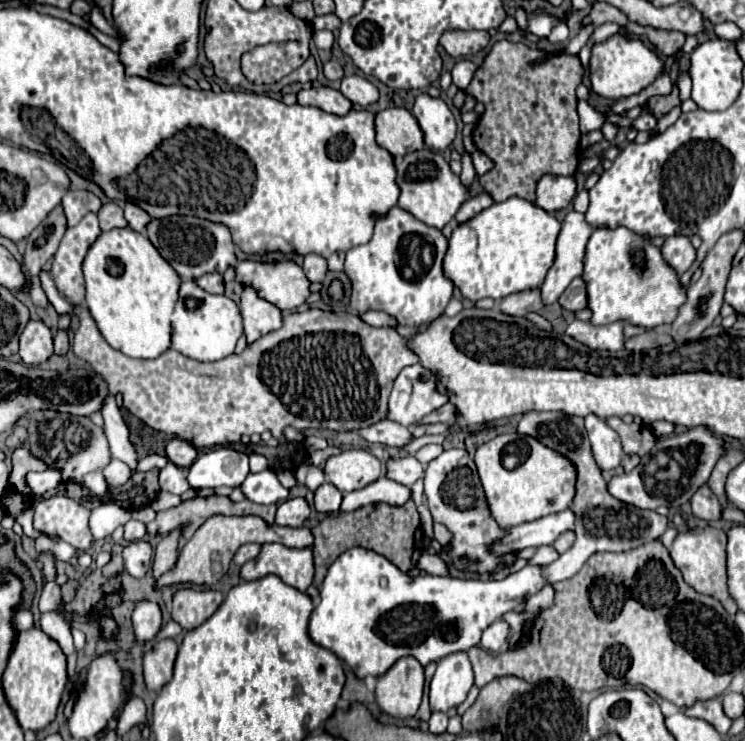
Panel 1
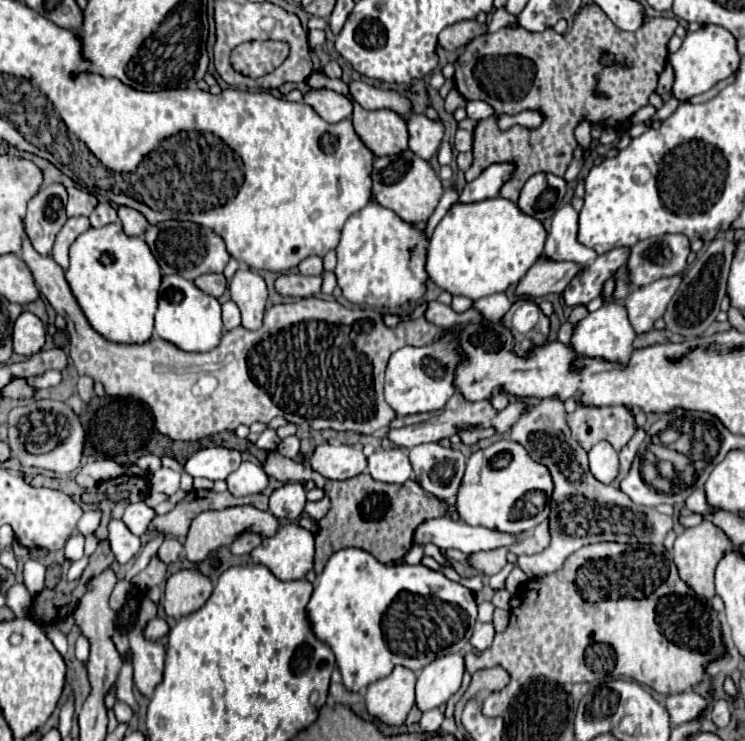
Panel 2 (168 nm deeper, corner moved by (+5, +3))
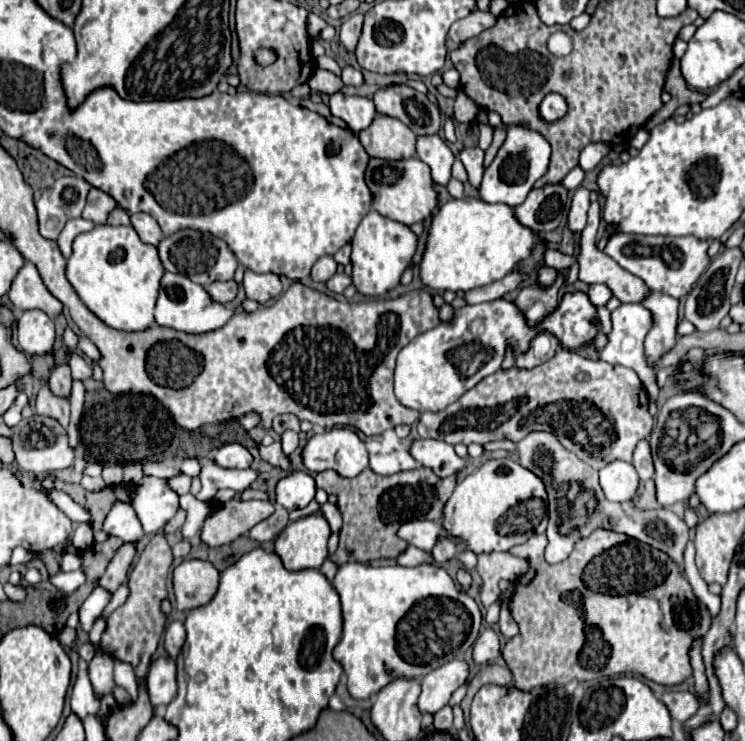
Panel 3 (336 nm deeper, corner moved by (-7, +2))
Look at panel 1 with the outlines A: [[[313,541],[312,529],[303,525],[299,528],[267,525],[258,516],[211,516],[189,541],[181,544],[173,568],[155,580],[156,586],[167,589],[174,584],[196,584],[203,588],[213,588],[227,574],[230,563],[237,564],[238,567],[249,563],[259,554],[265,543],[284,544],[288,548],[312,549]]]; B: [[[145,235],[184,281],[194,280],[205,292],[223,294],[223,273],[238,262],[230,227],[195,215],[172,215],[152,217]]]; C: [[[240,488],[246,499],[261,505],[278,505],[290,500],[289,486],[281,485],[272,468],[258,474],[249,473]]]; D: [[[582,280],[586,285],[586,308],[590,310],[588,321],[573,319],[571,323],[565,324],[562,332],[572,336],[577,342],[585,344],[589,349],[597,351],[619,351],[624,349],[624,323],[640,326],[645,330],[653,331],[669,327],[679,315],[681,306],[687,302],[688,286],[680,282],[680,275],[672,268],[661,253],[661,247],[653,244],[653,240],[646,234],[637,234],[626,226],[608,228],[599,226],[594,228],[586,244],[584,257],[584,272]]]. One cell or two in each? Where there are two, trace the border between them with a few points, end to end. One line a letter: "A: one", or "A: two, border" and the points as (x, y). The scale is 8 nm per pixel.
A: two, border (261, 545), (255, 542), (243, 543), (234, 552), (231, 558), (232, 562)
B: two, border (222, 275), (218, 272), (208, 272), (193, 279)
C: one
D: two, border (588, 322), (593, 325), (611, 322), (623, 323)

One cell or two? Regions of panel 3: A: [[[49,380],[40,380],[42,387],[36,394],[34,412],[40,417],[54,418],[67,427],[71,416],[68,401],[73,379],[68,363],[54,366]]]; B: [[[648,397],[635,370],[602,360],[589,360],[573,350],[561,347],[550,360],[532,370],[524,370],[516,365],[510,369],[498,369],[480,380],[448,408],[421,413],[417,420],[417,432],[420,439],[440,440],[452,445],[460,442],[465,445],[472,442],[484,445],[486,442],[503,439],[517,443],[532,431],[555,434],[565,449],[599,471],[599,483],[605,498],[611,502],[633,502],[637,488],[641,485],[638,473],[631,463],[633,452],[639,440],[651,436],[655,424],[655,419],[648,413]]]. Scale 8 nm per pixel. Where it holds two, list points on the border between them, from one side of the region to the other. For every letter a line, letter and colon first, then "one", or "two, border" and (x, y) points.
A: two, border (49, 380), (48, 385), (56, 394), (67, 397)
B: two, border (630, 462), (616, 458), (598, 470)

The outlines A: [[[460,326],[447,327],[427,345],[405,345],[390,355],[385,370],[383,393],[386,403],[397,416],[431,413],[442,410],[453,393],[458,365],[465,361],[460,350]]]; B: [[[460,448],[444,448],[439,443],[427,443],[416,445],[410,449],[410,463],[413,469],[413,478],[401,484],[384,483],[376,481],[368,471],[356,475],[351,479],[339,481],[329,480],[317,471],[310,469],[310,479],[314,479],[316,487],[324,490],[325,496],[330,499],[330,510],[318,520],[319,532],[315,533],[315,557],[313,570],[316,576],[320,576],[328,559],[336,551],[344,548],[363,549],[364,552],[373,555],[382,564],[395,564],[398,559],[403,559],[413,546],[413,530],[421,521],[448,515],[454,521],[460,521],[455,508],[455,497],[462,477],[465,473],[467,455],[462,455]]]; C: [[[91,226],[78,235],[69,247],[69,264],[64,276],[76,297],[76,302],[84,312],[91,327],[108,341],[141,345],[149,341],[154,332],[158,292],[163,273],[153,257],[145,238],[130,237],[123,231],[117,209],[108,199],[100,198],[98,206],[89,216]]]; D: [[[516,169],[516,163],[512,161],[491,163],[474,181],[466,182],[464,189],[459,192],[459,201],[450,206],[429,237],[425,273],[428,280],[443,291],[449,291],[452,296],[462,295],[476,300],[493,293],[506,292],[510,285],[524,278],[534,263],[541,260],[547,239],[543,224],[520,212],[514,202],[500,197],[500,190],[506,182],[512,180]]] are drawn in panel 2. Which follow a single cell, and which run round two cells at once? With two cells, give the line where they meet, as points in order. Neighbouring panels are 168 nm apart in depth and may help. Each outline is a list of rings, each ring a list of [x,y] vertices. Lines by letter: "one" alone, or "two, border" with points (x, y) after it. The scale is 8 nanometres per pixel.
A: one
B: two, border (414, 478), (426, 491), (446, 503), (448, 514)
C: two, border (118, 222), (104, 224), (99, 227), (90, 226)
D: two, border (499, 196), (475, 202), (461, 202), (459, 199)

